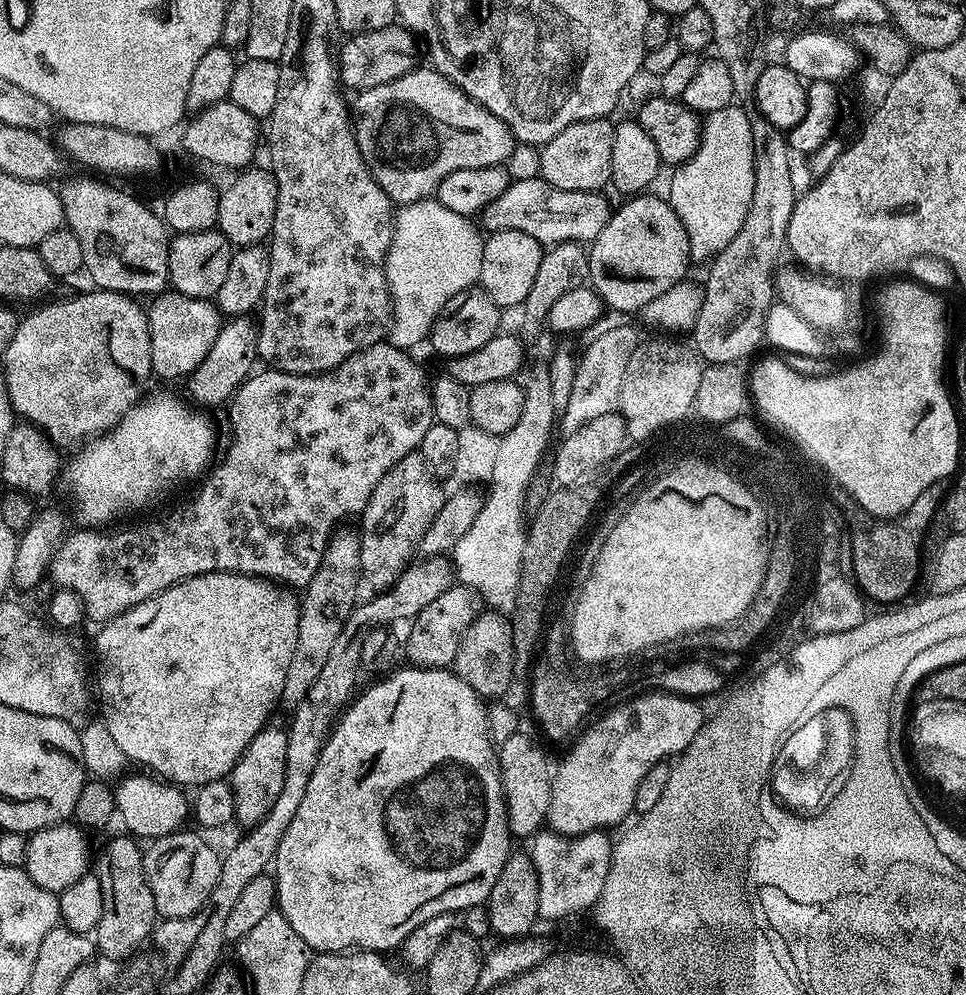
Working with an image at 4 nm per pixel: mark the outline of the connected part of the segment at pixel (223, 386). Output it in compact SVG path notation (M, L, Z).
M251 315L233 316L227 322L221 323L218 338L214 338L214 346L210 346L210 354L206 354L206 358L202 358L202 362L192 371L191 377L187 381L193 396L197 400L195 403L200 406L208 406L204 404L220 404L223 400L224 403L231 401L232 397L236 395L236 391L240 389L241 384L253 375L254 369L257 367L255 364L258 364L257 350L258 324Z

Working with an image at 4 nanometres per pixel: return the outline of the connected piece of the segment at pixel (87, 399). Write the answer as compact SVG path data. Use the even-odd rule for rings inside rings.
M91 291L84 292L81 296L74 297L73 300L56 300L53 304L48 304L45 308L30 313L28 317L25 315L21 319L18 331L15 332L10 346L2 353L2 360L4 360L2 379L6 382L6 390L12 403L13 413L17 417L23 418L25 421L43 429L52 441L60 446L72 444L75 440L80 440L79 442L87 441L89 438L94 438L101 432L112 428L145 395L144 383L150 378L153 379L154 376L152 355L150 354L150 330L148 329L147 311L143 307L139 308L136 305L139 303L123 292Z

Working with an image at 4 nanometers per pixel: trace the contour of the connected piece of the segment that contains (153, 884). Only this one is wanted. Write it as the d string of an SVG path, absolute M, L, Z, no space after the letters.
M177 830L168 836L157 836L147 845L144 852L144 873L150 886L150 894L154 894L154 906L157 917L165 920L186 918L194 914L210 898L210 890L214 890L214 882L218 882L221 853L215 852L202 837L201 833Z

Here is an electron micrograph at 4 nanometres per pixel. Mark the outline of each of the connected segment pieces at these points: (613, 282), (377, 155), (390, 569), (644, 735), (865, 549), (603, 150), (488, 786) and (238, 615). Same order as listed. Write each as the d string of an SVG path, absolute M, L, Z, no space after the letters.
M637 194L631 198L625 199L623 201L624 205L620 209L613 211L609 215L608 220L602 226L602 234L598 234L598 238L594 242L594 246L587 249L588 254L588 280L590 281L591 287L596 289L598 295L600 295L601 300L604 301L605 305L609 309L612 308L616 312L634 312L634 314L639 313L641 309L646 306L648 302L653 302L654 298L658 298L660 294L670 290L672 286L676 283L683 281L685 277L689 274L688 264L690 265L690 257L692 251L690 250L690 242L688 241L688 235L686 230L682 226L682 222L678 218L678 214L674 214L674 210L668 205L667 199L661 198L660 200L653 194Z
M431 66L417 67L415 72L399 76L382 86L367 88L355 99L354 131L358 150L378 186L382 186L384 193L396 206L429 199L442 178L446 178L446 174L454 174L454 170L503 165L510 158L514 147L514 137L506 122L490 114L486 106L467 96L458 85L447 80Z
M414 451L406 454L402 462L390 466L390 470L382 474L382 482L374 486L370 502L366 502L364 511L358 517L360 574L367 587L369 584L376 588L372 590L392 588L409 564L413 563L422 542L422 534L430 530L446 499L446 492L440 489L435 479L439 480L420 457L419 451Z
M652 690L649 696L628 700L608 712L572 749L568 757L557 767L552 781L550 806L548 807L547 827L561 836L585 836L587 832L608 830L611 824L623 825L628 812L634 809L634 790L650 766L663 764L669 758L686 750L690 742L704 725L706 712L699 708L695 699L687 696L674 696L671 692Z
M943 483L926 486L902 515L891 518L877 518L856 503L849 503L846 524L849 529L852 527L851 575L856 587L869 601L877 600L884 604L880 606L892 606L903 601L903 596L915 586L920 576L920 547L932 519L941 511L946 495L944 487Z
M608 118L583 120L566 126L562 134L554 134L554 138L540 148L540 179L558 190L598 192L607 189L612 179L615 133L613 121Z
M404 666L401 672L395 672L377 679L380 681L373 688L366 689L356 701L353 699L347 705L348 713L341 720L335 721L314 766L314 774L310 774L306 794L286 834L282 834L282 842L276 851L274 879L279 912L316 954L349 950L388 954L391 948L392 951L399 949L410 930L418 930L422 922L430 922L430 918L438 914L460 914L466 908L484 904L494 882L498 882L498 874L502 874L502 866L506 866L514 851L514 837L508 830L508 808L504 805L504 791L500 781L498 748L488 733L485 701L474 689L466 686L466 682L462 682L455 671L448 668Z
M211 572L205 576L195 576L183 580L165 592L159 592L151 600L138 602L121 616L107 621L104 628L96 636L96 652L100 655L100 688L98 684L98 700L104 703L102 719L110 730L111 736L118 742L133 765L145 764L157 777L177 786L192 784L199 786L215 780L224 780L232 771L232 767L244 755L246 746L269 723L268 715L277 711L282 685L286 682L286 670L290 670L290 660L294 658L294 650L298 646L298 618L300 617L300 601L293 589L262 576L243 576L240 572Z

